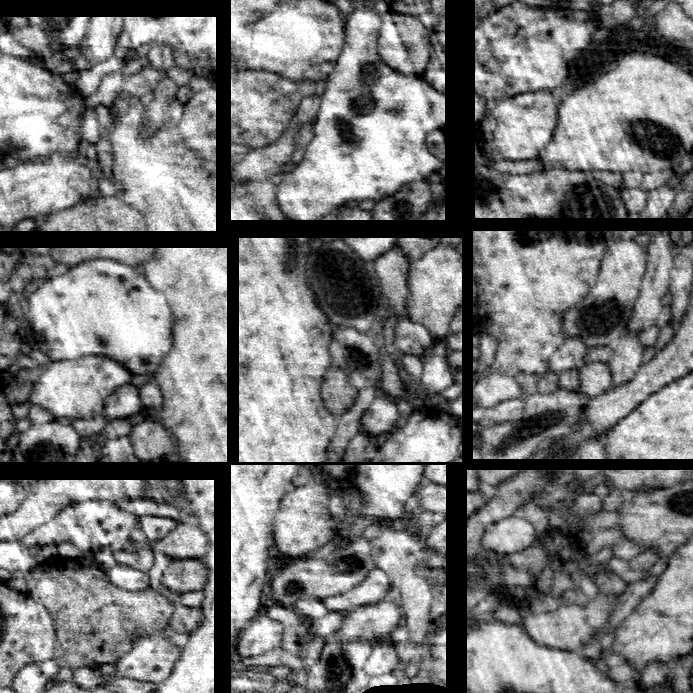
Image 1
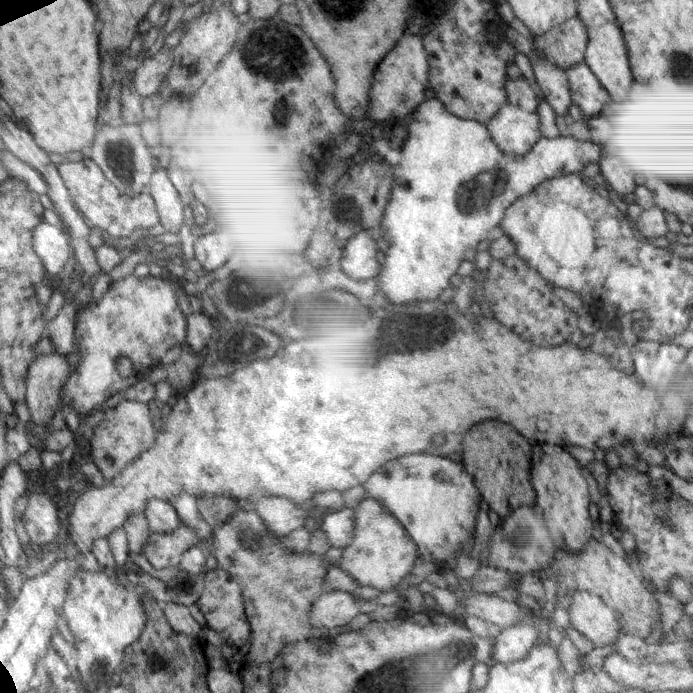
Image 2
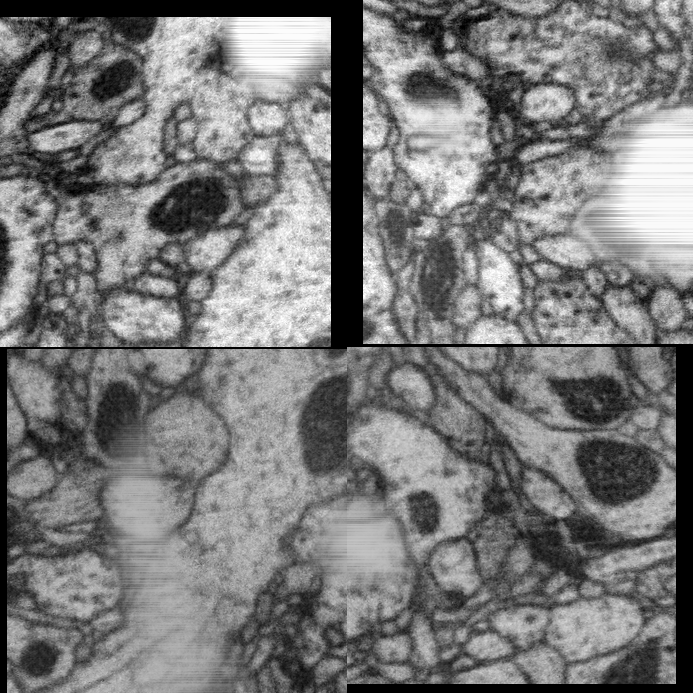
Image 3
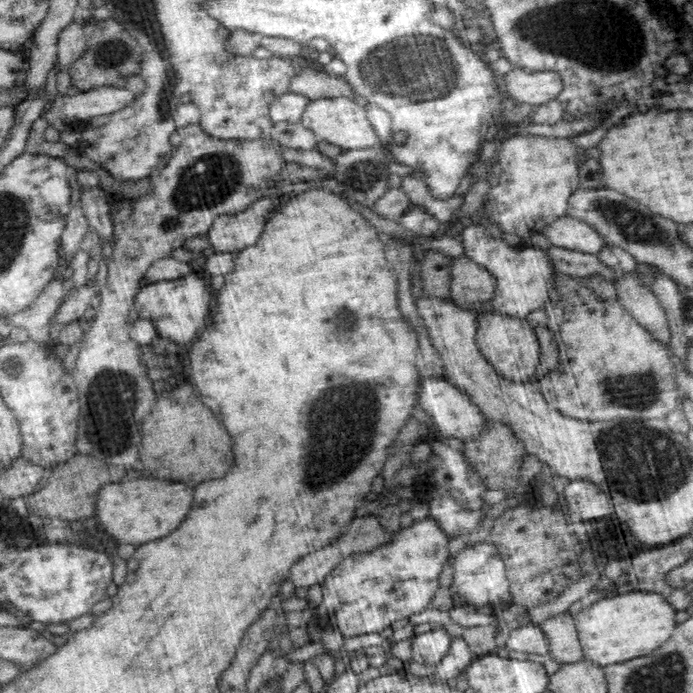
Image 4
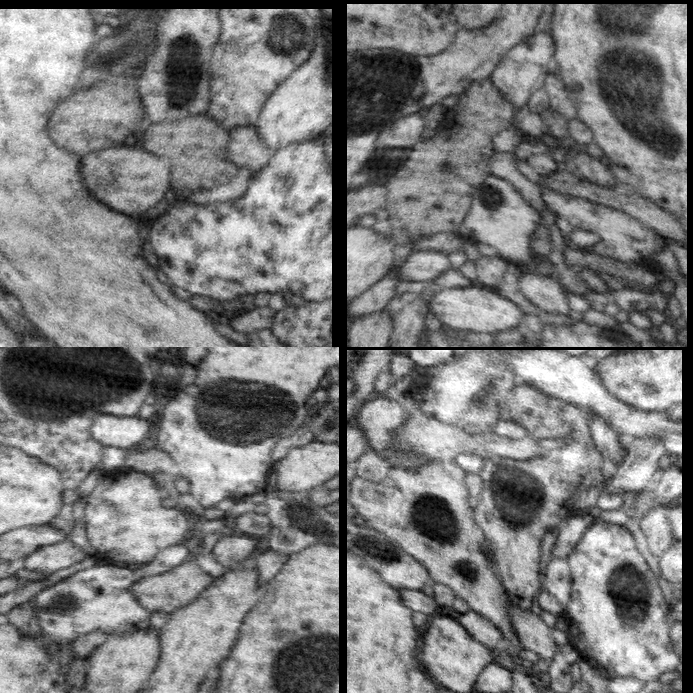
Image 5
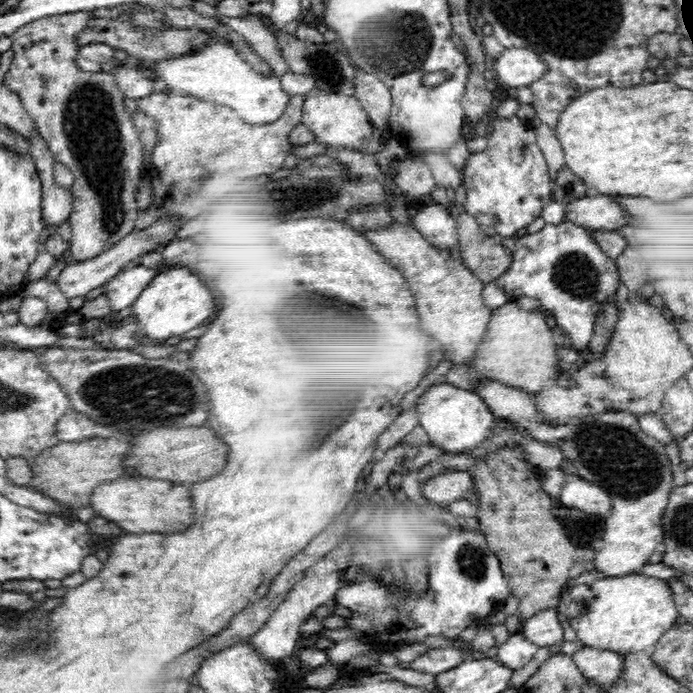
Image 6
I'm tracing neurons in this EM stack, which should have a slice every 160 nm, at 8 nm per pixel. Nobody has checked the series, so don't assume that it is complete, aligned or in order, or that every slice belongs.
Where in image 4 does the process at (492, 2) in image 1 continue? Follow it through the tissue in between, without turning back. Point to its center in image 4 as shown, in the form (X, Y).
(583, 684)

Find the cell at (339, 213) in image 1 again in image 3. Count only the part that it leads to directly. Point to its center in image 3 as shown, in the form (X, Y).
(411, 384)

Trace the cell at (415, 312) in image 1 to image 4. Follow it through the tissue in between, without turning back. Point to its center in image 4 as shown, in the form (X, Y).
(509, 344)

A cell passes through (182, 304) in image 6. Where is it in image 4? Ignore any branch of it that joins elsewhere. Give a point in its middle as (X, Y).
(179, 309)

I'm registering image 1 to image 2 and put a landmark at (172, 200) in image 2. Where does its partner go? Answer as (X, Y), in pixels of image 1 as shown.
(512, 377)

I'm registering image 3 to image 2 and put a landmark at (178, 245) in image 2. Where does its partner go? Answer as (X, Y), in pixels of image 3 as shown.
(499, 233)

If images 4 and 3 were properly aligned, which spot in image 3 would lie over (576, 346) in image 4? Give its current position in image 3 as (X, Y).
(543, 353)

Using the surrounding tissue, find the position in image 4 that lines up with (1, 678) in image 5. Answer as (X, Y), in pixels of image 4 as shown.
(635, 370)

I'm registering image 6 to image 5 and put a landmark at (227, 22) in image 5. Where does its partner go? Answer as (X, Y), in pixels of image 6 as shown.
(31, 374)

